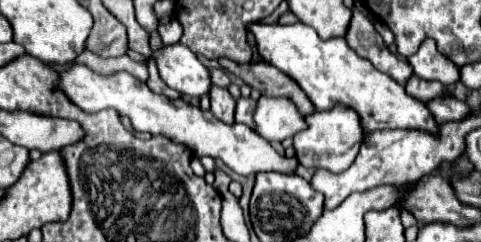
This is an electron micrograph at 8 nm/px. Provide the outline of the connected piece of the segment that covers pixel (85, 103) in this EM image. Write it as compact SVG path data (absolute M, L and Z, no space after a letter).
M74 64L72 68L58 72L58 90L68 96L70 102L74 102L84 112L100 112L106 108L118 110L122 116L128 116L136 130L150 132L150 134L164 134L174 142L186 144L196 156L210 156L220 158L226 166L230 166L236 174L250 176L258 172L284 172L294 174L294 168L298 164L296 158L280 156L268 140L264 140L260 134L250 130L244 124L228 126L212 116L212 112L202 112L198 106L192 106L184 102L182 98L170 100L166 96L154 94L144 82L136 80L132 74L120 70L116 74L96 74L84 64Z

